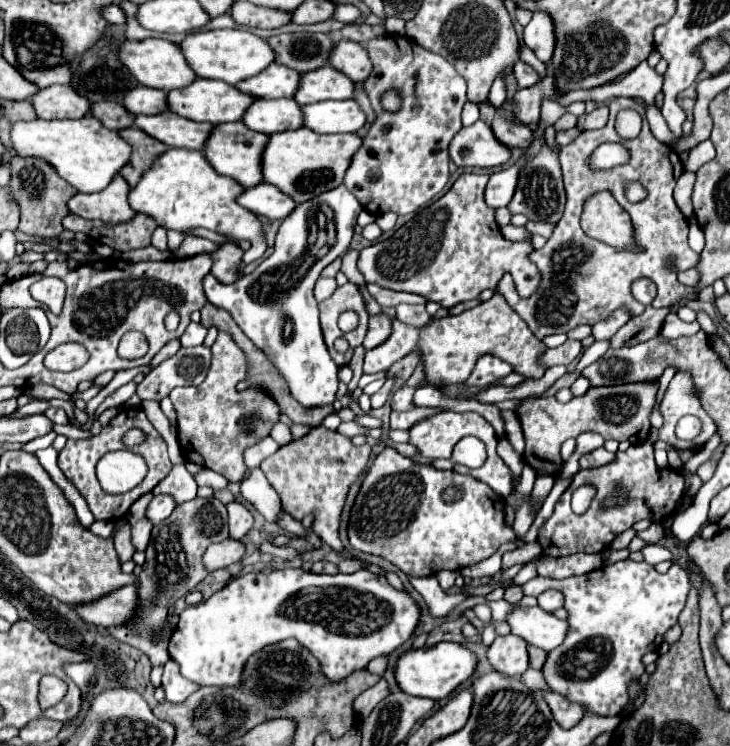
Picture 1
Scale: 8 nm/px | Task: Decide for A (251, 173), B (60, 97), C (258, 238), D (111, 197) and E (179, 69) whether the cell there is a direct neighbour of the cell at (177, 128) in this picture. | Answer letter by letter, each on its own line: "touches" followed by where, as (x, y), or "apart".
A: touches (208, 139)
B: apart
C: touches (186, 148)
D: apart
E: apart

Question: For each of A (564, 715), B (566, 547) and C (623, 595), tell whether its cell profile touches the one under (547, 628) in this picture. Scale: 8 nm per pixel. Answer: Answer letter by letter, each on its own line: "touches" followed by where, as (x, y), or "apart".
A: apart
B: apart
C: touches (564, 639)

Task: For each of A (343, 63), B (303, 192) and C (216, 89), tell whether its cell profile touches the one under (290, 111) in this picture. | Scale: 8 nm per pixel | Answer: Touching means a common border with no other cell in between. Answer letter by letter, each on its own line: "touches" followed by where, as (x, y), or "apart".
A: apart
B: touches (286, 130)
C: touches (248, 109)

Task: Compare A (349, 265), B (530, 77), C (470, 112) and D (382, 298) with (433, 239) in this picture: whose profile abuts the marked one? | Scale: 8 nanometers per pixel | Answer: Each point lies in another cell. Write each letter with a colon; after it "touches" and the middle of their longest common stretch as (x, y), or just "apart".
A: touches (359, 270)
B: apart
C: apart
D: touches (399, 290)

